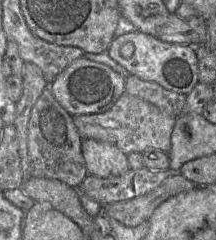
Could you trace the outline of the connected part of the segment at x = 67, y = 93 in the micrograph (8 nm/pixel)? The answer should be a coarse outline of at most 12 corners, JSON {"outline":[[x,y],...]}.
{"outline":[[85,57],[50,90],[72,116],[108,111],[125,77]]}

